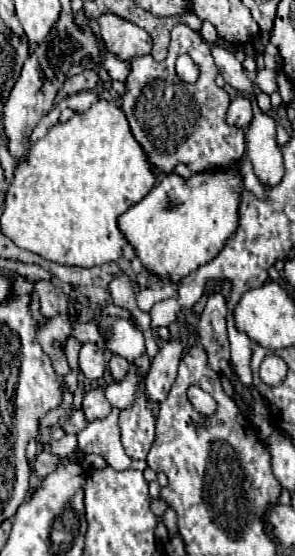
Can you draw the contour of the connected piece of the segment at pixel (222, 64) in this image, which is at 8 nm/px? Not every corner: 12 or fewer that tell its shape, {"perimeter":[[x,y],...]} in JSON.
{"perimeter":[[211,46],[219,74],[243,94],[253,94],[241,62],[223,46]]}

